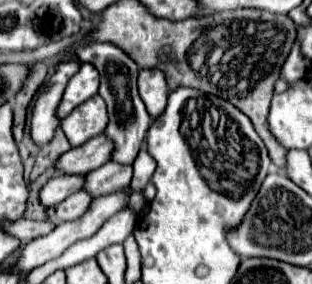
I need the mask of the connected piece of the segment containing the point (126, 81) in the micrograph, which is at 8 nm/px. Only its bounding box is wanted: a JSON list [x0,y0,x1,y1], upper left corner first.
[74,43,152,165]

